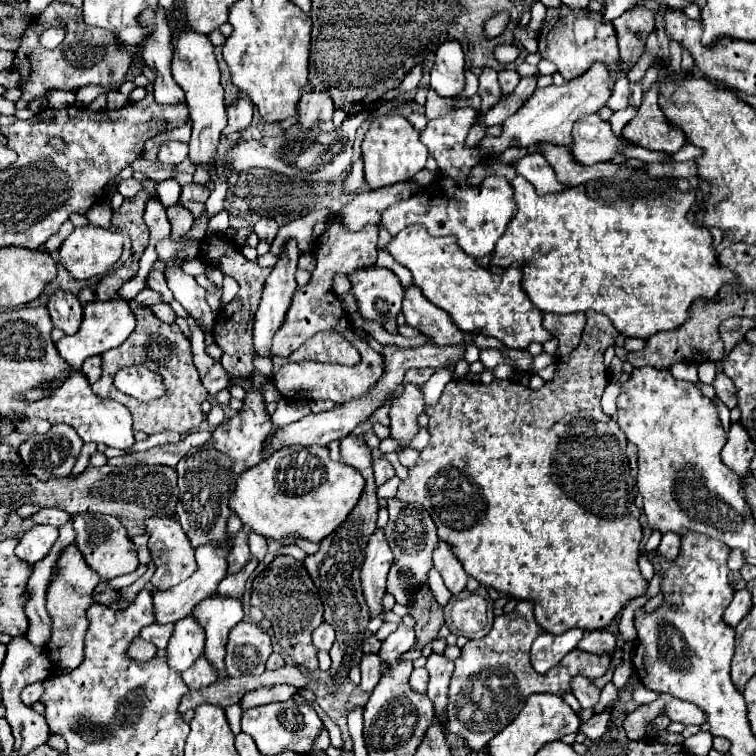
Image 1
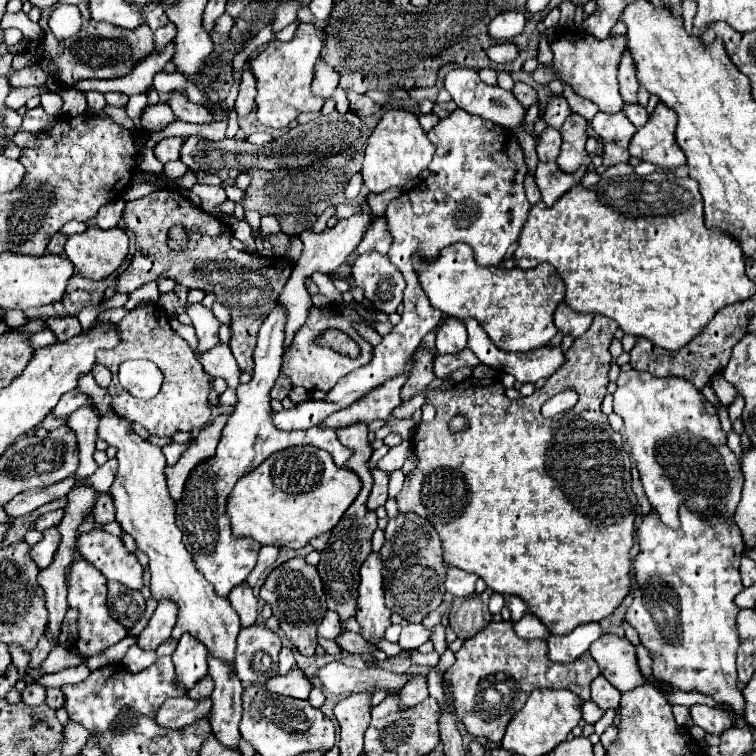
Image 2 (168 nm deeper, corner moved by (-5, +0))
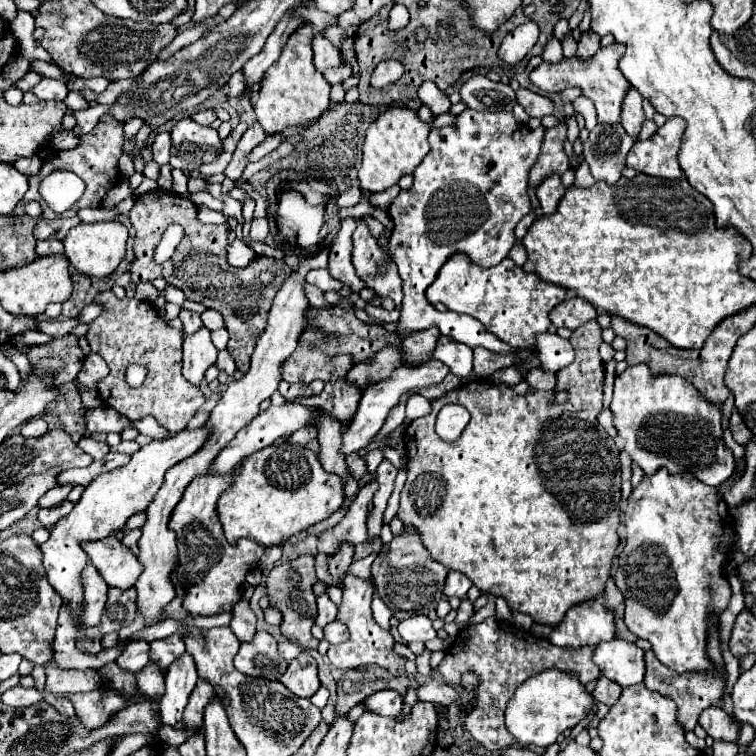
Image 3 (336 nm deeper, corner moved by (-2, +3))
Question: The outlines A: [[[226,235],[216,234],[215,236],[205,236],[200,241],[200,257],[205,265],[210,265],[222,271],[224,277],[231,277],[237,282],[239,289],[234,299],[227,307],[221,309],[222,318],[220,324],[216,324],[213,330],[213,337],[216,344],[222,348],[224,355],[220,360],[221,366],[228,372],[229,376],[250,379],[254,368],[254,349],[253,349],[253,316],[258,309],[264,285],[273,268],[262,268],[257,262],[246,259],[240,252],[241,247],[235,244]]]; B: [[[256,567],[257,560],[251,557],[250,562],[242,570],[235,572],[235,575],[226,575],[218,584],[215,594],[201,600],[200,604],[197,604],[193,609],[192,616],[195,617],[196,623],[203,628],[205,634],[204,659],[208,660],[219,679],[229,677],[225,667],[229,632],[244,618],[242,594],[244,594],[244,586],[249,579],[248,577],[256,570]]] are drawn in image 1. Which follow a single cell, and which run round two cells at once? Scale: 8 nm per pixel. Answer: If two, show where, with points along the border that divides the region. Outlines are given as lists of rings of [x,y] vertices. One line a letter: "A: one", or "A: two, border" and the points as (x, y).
A: one
B: two, border (215, 592), (217, 595), (240, 600)

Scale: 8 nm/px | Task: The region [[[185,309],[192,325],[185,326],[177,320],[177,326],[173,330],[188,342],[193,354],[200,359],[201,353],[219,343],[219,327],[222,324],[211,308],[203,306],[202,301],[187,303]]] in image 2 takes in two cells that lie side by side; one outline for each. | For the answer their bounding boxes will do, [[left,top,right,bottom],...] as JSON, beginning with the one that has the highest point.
[[185,301,221,353],[173,320,201,359]]

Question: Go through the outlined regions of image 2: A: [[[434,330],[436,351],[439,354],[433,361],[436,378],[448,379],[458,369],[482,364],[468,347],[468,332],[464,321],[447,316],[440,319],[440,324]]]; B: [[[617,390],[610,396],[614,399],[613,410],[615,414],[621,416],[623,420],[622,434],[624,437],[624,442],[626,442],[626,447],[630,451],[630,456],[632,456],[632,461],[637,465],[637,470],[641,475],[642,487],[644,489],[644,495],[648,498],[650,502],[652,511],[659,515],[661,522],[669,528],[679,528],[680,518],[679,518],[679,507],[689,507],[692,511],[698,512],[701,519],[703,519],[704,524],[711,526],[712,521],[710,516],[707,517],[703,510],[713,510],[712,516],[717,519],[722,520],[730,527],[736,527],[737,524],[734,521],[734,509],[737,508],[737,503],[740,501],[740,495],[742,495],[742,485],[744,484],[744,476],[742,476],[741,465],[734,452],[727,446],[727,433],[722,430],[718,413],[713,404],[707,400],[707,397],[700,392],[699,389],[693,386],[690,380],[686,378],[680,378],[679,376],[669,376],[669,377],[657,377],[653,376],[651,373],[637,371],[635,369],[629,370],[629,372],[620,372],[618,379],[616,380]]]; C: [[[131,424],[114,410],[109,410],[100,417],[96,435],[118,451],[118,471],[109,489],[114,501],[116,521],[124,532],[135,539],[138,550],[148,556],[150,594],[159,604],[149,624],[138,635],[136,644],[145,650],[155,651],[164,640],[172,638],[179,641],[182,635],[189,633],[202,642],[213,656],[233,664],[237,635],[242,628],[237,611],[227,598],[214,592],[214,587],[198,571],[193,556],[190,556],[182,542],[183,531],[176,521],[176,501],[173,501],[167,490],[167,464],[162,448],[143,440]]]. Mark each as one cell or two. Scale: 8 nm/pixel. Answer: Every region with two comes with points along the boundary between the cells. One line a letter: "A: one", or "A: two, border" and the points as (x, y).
A: two, border (467, 347), (456, 354), (439, 355)
B: one
C: two, border (157, 600), (159, 598), (170, 598), (177, 605), (177, 615), (170, 633), (171, 637)

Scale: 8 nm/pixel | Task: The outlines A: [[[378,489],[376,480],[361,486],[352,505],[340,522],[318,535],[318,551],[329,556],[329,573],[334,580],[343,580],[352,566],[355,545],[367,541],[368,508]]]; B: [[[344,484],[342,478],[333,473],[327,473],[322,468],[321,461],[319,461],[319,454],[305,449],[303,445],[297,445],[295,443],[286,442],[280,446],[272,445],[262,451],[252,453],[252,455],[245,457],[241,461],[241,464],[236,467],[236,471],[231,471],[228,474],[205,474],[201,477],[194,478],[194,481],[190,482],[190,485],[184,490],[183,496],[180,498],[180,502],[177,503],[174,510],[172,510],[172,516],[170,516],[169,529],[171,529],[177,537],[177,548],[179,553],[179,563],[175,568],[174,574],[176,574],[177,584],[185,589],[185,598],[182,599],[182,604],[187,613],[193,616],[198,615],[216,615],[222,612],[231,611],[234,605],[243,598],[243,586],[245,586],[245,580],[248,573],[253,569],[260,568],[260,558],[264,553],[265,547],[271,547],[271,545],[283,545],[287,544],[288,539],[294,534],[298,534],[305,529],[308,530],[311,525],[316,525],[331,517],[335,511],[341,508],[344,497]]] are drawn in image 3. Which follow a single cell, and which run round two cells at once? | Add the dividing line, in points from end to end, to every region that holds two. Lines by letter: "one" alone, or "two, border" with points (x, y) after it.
A: two, border (353, 546), (344, 543), (335, 553), (329, 556)
B: two, border (233, 471), (232, 479), (215, 505), (223, 536), (231, 544), (245, 537), (264, 547)

